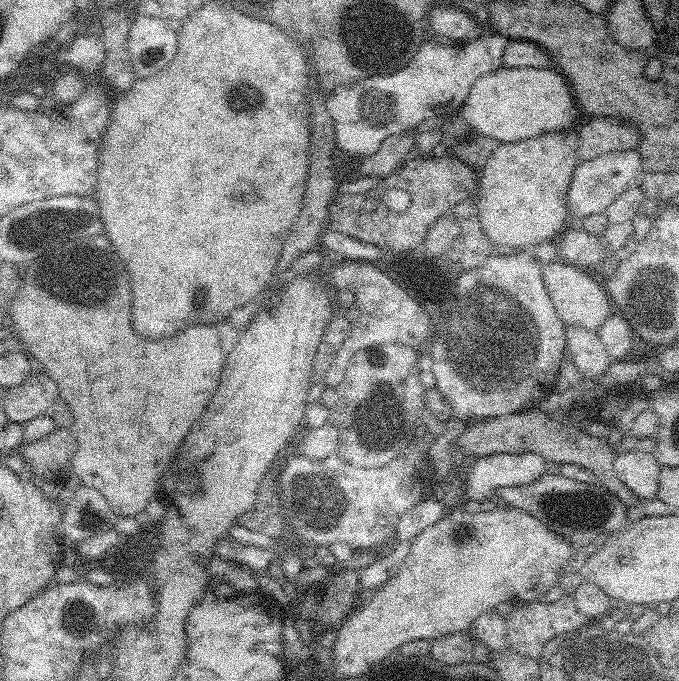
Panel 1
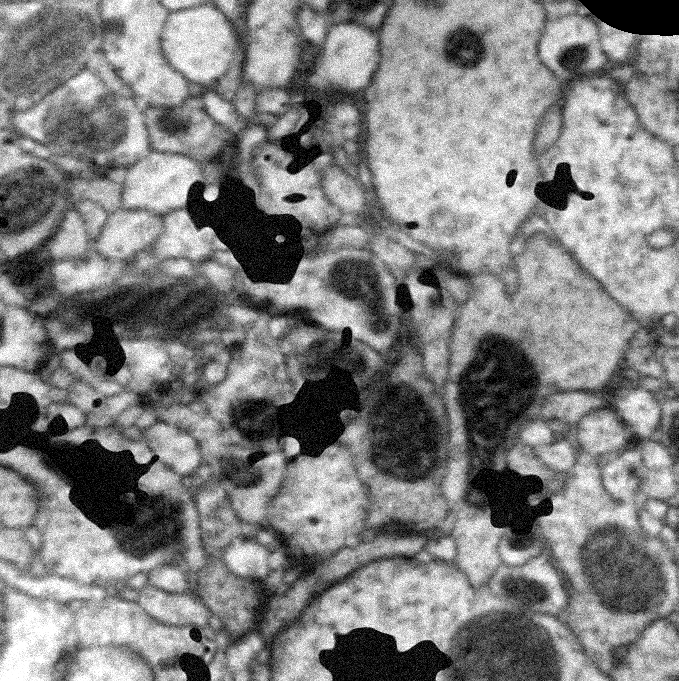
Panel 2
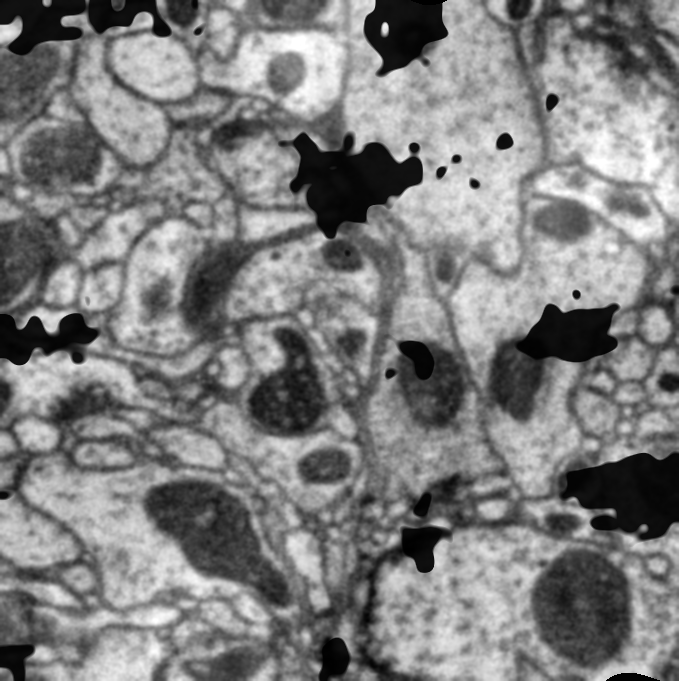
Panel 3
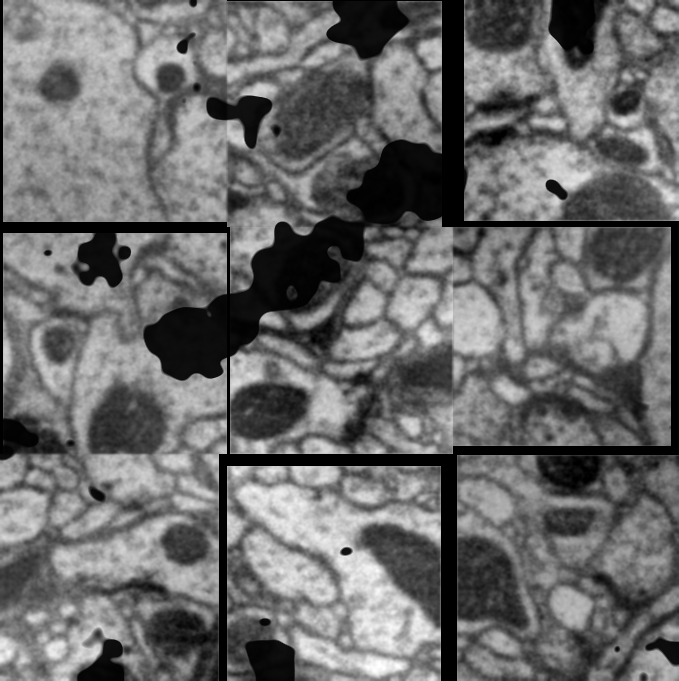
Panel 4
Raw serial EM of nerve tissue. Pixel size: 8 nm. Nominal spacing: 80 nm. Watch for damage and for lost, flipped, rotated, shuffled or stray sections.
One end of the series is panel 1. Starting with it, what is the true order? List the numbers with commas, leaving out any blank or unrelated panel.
1, 3, 4, 2

